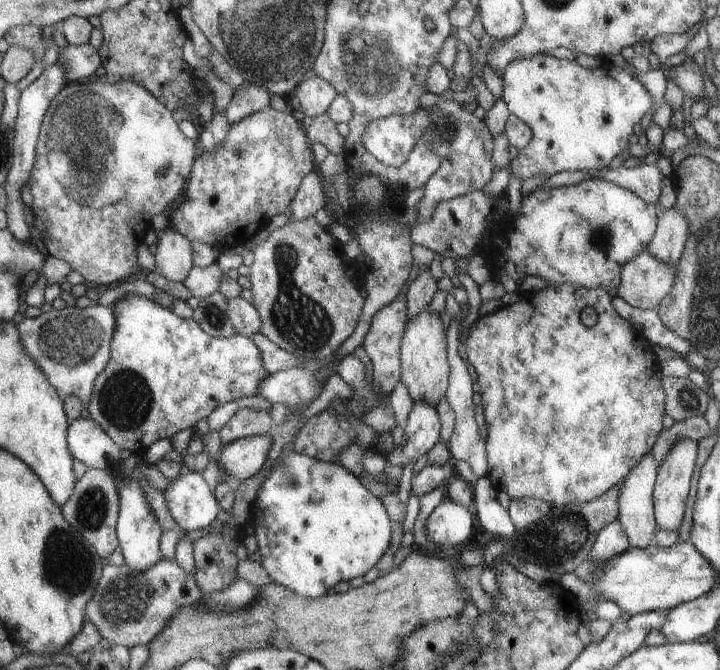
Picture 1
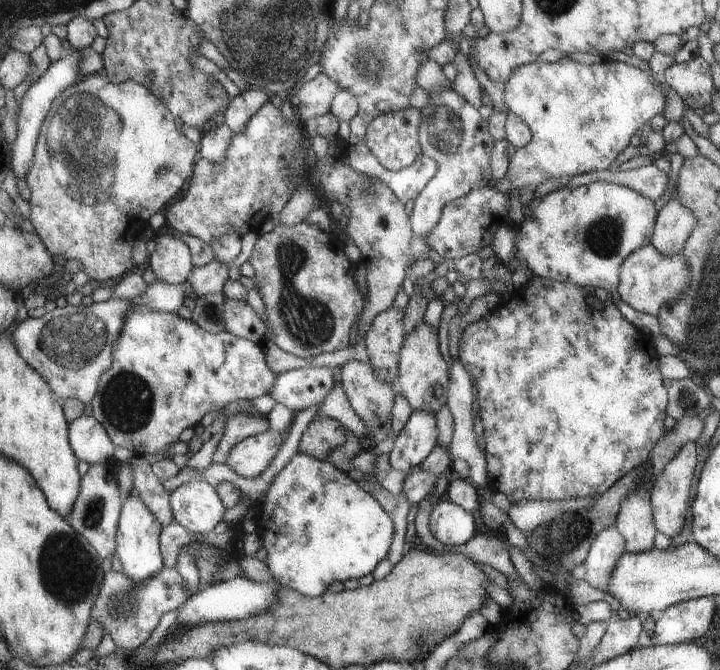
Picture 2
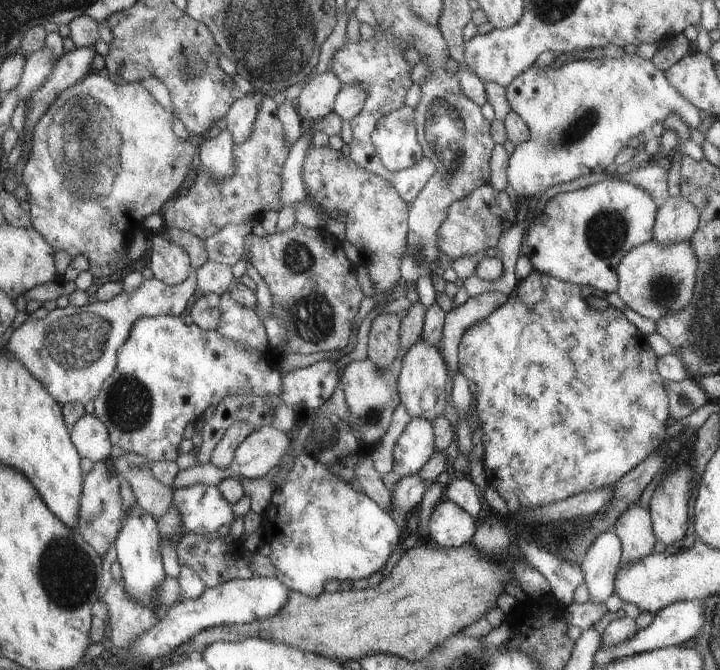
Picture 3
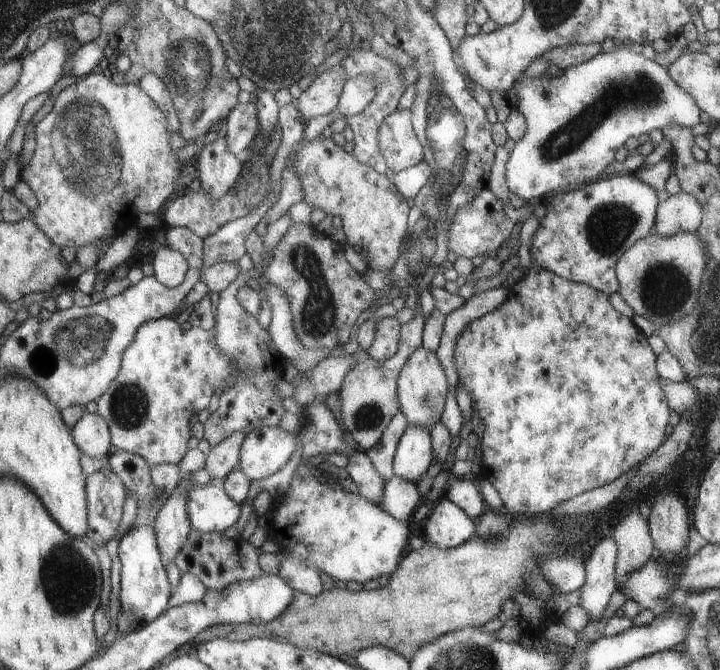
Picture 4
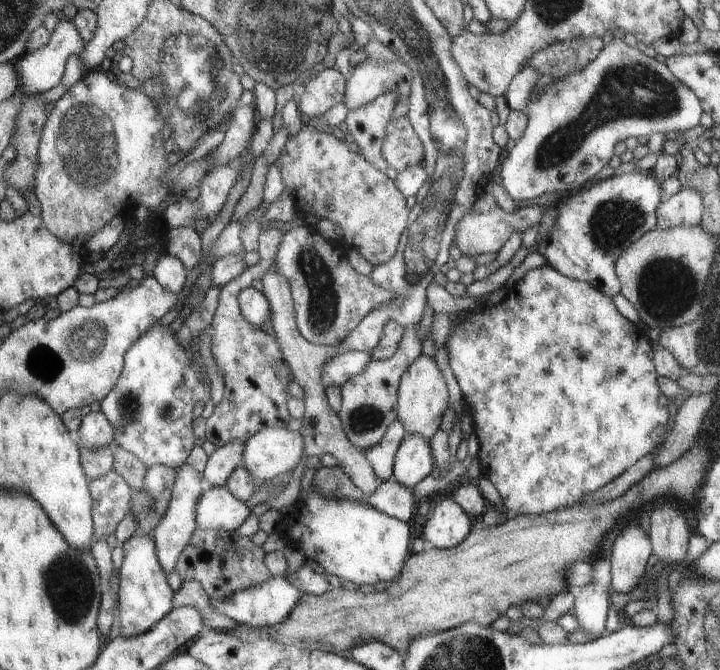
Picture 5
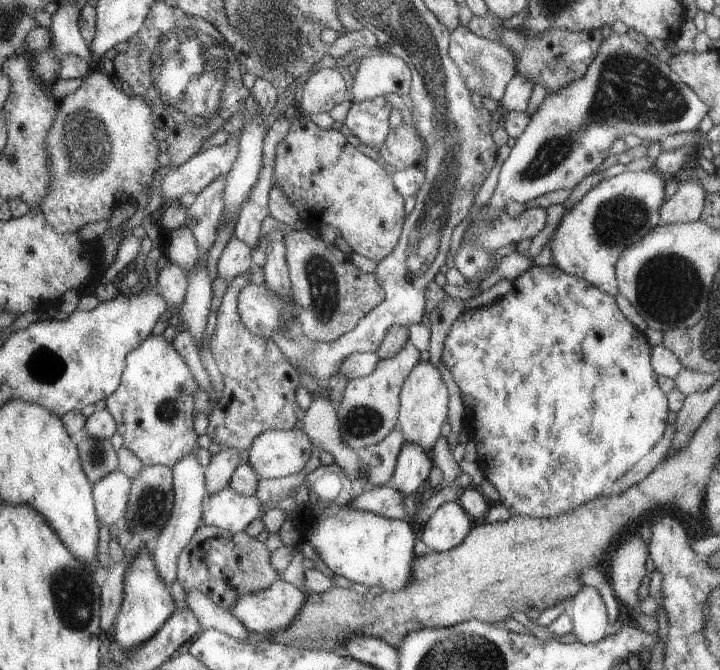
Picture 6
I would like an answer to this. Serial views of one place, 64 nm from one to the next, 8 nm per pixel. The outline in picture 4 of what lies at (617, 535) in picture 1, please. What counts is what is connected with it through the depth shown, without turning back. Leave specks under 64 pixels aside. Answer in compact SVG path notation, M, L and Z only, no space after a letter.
M601 536L586 555L586 579L581 587L580 606L586 609L592 621L598 621L606 610L610 596L618 589L615 579L615 568L619 548L616 539Z

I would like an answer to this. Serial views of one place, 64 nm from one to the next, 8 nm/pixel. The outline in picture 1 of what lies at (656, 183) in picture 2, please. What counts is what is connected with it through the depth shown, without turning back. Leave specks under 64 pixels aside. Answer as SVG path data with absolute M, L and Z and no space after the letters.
M638 165L633 168L619 167L595 172L595 177L630 190L647 202L656 205L661 193L664 175L655 165Z

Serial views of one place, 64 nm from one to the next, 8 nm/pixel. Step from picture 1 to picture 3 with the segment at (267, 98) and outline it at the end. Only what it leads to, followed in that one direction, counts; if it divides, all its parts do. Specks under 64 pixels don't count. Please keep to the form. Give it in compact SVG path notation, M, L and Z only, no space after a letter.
M247 93L236 99L225 114L229 131L237 145L243 143L252 134L253 124L264 96L261 93Z

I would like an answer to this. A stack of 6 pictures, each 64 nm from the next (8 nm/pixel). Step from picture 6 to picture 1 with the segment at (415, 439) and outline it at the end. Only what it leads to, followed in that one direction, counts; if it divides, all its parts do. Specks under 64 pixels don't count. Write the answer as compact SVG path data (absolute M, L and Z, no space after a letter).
M426 308L408 319L401 338L401 380L405 382L414 403L426 401L436 406L446 397L448 388L448 358L446 358L446 328L440 314Z

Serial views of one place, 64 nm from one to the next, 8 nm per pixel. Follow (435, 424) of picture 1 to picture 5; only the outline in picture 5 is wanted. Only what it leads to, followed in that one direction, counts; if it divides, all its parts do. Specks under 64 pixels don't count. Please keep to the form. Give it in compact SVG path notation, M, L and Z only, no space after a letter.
M407 434L395 456L392 480L413 489L435 468L429 440Z

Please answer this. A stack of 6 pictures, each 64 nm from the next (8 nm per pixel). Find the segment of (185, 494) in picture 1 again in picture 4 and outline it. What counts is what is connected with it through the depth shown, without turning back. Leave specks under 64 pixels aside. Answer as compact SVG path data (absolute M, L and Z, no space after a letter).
M218 482L192 489L187 500L191 528L198 532L222 532L234 525L240 514L241 504L230 498Z

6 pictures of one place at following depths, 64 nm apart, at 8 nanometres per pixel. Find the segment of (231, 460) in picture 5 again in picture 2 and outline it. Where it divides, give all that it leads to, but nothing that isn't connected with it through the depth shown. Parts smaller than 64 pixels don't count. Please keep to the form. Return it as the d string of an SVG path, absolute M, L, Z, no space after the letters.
M244 411L236 413L225 424L224 436L214 451L213 462L217 464L225 463L230 449L237 442L244 440L246 437L264 433L270 429L269 419L266 417L255 417Z

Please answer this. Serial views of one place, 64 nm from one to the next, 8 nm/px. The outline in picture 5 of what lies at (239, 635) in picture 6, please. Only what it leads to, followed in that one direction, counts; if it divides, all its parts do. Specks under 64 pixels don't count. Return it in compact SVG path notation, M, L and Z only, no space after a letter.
M183 580L180 590L173 594L173 608L181 606L194 606L196 610L200 610L200 614L204 618L205 630L229 633L238 628L238 622L234 622L232 618L228 618L224 614L220 615L220 612L216 612L216 608L212 608L211 598L200 582Z

